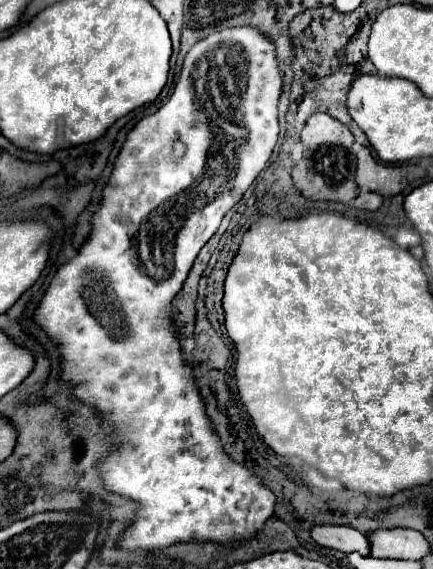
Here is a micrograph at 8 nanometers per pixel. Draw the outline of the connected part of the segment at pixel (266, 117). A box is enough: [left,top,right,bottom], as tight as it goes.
[36,25,284,549]

